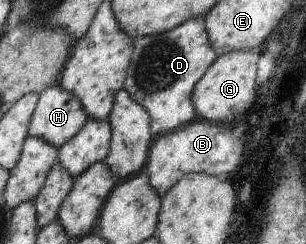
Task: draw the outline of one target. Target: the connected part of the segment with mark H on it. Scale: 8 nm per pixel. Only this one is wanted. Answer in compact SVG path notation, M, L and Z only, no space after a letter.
M60 85L52 86L39 96L39 105L35 109L35 115L32 116L29 135L42 138L60 149L80 133L89 119L83 103L76 97L76 94L68 93Z

